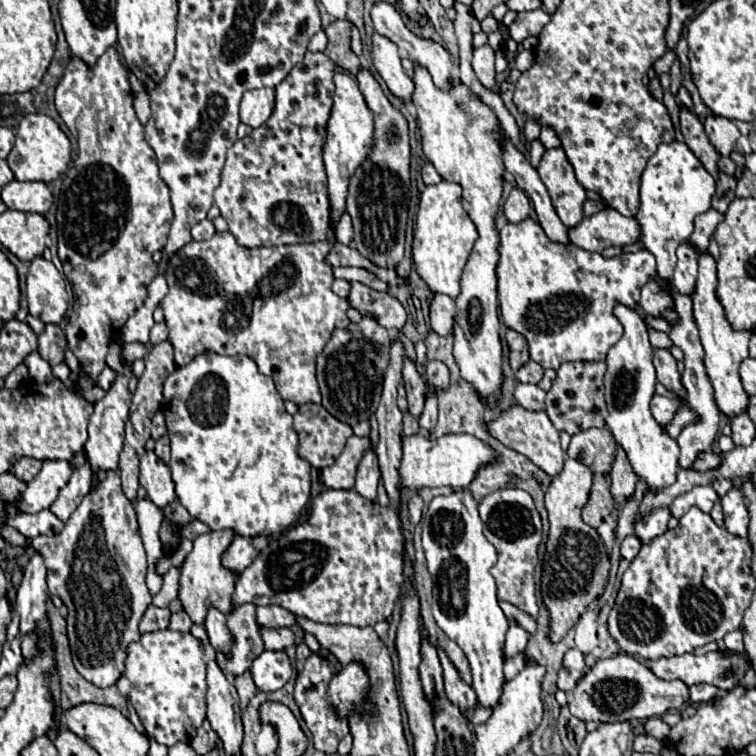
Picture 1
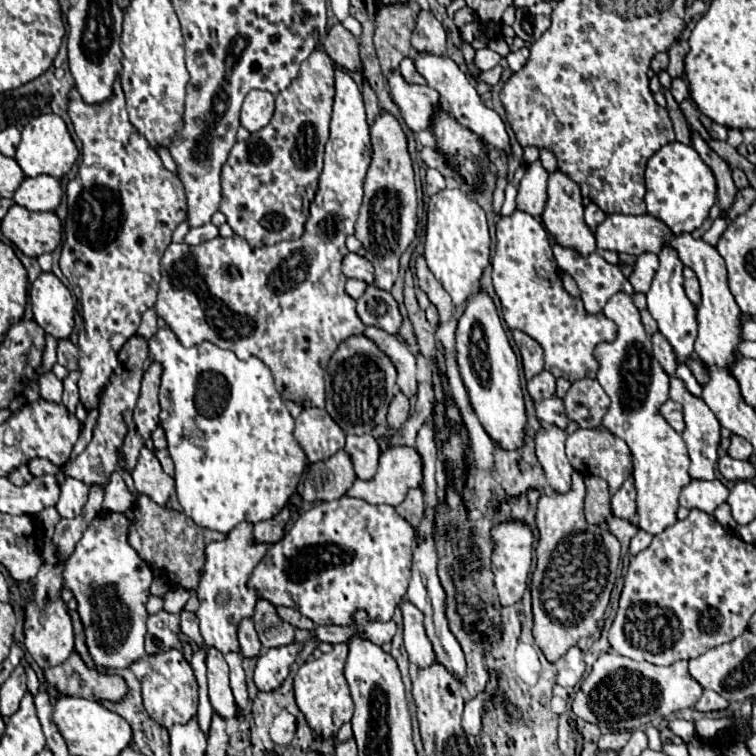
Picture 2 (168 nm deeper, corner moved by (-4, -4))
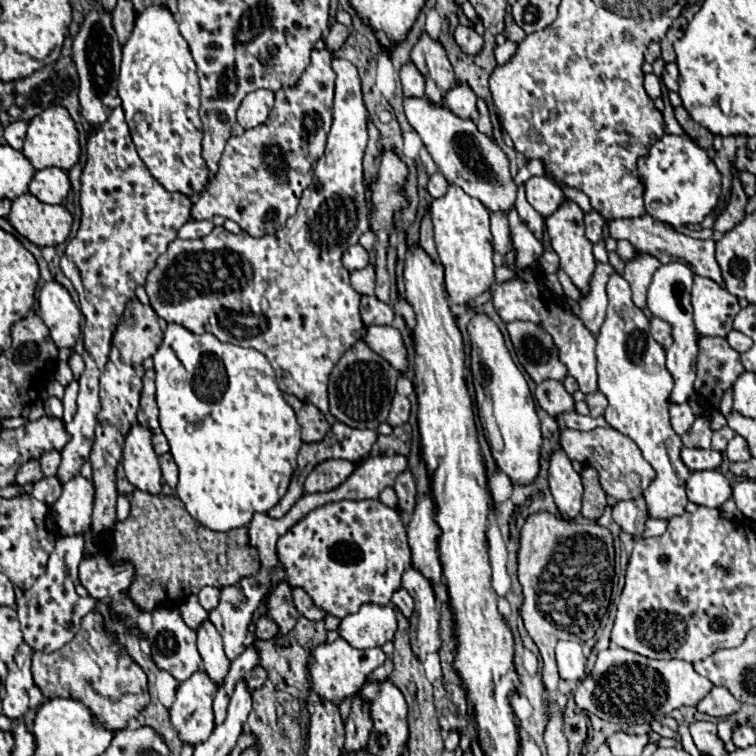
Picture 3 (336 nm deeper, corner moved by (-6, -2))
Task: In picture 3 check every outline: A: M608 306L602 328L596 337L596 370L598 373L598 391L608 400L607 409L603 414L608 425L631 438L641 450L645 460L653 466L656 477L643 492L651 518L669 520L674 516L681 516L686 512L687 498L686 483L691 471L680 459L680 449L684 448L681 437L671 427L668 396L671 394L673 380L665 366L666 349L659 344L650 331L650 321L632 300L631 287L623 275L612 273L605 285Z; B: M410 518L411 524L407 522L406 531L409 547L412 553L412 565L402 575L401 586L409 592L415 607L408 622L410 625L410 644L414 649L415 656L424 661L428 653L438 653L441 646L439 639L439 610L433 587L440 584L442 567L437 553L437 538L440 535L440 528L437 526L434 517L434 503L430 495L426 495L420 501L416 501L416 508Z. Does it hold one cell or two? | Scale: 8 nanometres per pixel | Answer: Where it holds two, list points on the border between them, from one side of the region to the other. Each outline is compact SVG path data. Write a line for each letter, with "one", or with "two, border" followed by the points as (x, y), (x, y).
A: one
B: two, border (412, 565), (424, 576), (434, 585)

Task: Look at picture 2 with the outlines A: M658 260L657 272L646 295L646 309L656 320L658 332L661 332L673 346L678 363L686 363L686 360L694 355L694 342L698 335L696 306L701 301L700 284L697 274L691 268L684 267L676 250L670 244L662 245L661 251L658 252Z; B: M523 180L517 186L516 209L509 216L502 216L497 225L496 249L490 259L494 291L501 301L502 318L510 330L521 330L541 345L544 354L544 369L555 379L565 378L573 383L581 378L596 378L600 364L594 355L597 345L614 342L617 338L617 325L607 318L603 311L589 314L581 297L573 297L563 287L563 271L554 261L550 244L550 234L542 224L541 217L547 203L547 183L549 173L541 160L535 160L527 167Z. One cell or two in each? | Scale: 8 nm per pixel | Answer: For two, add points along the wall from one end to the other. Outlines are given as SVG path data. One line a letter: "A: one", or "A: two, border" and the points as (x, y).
A: two, border (683, 266), (683, 290), (686, 297), (695, 306)
B: two, border (516, 209), (530, 213), (540, 219)

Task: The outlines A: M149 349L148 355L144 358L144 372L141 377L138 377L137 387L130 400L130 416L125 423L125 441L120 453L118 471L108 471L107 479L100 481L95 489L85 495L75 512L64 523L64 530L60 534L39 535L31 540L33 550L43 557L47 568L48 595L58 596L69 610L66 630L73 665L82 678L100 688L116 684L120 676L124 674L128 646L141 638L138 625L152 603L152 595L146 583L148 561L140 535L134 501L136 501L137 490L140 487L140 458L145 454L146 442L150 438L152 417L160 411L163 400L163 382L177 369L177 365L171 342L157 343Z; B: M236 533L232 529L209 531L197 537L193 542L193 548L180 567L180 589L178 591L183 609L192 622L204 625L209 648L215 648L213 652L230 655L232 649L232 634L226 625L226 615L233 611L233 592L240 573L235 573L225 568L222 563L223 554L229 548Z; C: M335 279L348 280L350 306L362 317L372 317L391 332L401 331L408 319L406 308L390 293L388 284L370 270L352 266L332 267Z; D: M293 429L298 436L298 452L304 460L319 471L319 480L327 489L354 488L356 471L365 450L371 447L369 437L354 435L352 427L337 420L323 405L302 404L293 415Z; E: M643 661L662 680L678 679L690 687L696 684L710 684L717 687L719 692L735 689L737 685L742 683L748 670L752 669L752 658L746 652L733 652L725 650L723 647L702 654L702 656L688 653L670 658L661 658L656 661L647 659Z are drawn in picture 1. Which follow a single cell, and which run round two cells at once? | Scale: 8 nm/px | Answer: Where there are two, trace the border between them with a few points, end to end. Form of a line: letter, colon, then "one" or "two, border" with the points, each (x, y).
A: two, border (118, 471), (117, 475), (120, 479), (122, 492), (133, 503)
B: two, border (225, 615), (219, 609), (212, 606), (205, 614), (204, 624)
C: two, border (350, 283), (355, 280), (379, 291), (388, 290)
D: two, border (353, 435), (345, 441), (343, 449), (333, 463), (319, 471)
E: one

